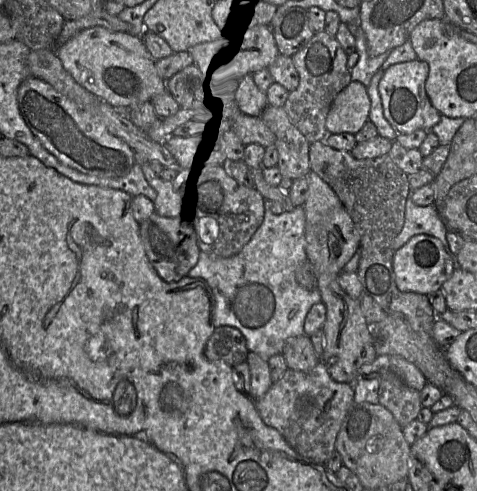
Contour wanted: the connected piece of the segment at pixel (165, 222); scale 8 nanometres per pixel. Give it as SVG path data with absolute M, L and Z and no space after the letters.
M153 212L139 223L139 233L150 264L165 282L177 282L188 276L201 257L198 235L193 224L183 212L171 216Z

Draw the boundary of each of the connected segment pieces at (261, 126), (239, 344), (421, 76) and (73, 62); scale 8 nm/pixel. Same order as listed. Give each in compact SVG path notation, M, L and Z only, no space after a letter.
M236 112L230 126L231 133L244 146L256 143L266 148L275 145L275 135L258 116L252 117L241 112Z
M232 326L215 327L204 349L209 361L224 361L231 367L246 362L248 353L244 336Z
M415 59L391 65L379 82L384 117L398 134L409 134L418 129L431 131L441 119L441 114L431 104L426 93L425 82L428 72L428 64Z
M94 26L79 31L53 50L80 86L116 109L127 109L166 91L166 82L157 73L156 60L145 48L141 36L130 32Z

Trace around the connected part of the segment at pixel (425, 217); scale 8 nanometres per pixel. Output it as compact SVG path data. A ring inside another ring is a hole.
M410 194L406 199L404 224L400 233L392 243L394 251L401 248L411 237L418 234L427 234L436 237L443 245L444 250L452 257L454 269L459 267L455 255L449 249L446 239L448 228L433 206L417 206L413 203Z

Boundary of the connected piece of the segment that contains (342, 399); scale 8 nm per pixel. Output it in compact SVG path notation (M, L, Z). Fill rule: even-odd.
M319 362L311 370L287 369L283 377L274 382L261 398L254 400L263 422L275 428L299 455L316 463L325 463L335 450L335 442L341 424L354 402L354 385L335 381L326 366Z

